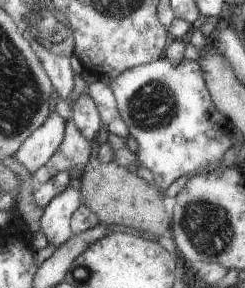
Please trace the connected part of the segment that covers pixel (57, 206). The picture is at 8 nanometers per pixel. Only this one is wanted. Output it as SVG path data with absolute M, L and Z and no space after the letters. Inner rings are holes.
M68 187L46 205L43 215L41 216L41 231L46 234L50 245L59 248L73 237L73 214L76 213L78 207L80 207L83 202L84 198L82 197L81 192Z

